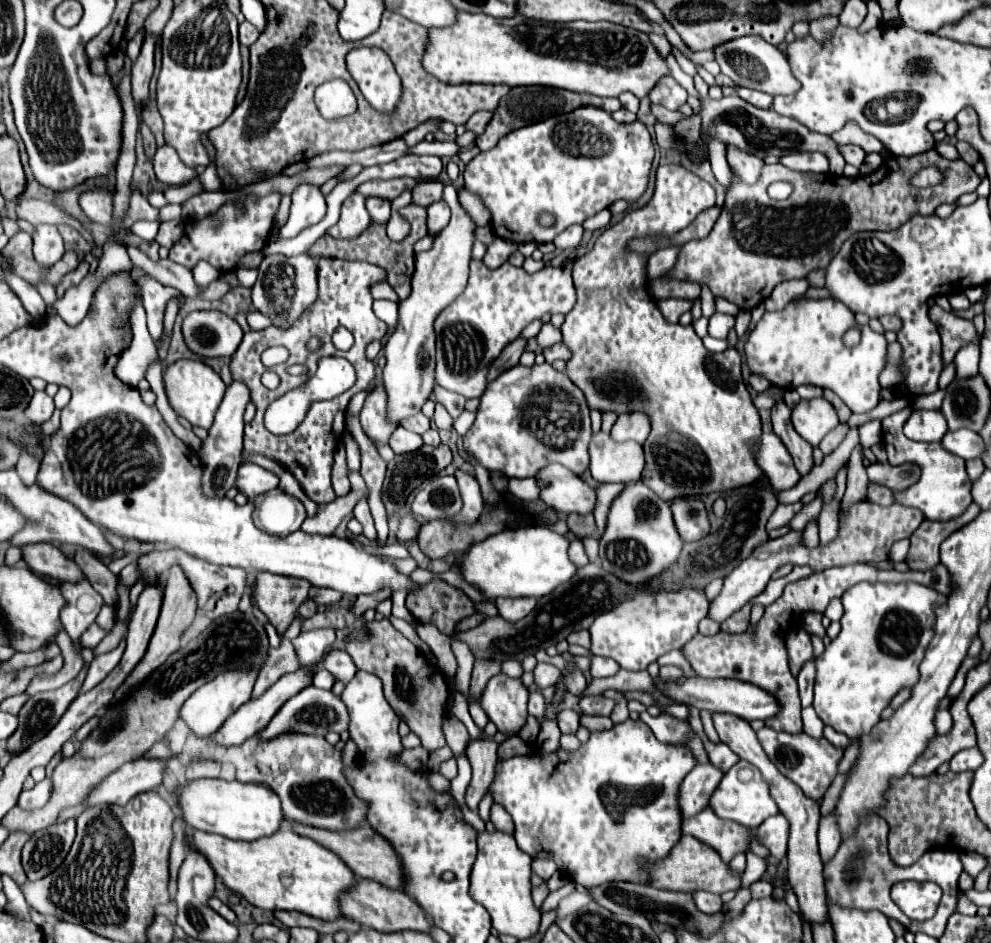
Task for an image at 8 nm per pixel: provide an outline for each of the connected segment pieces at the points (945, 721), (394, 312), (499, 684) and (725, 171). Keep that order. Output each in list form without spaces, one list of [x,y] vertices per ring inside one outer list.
[[[939,710],[937,712],[937,730],[941,734],[947,734],[951,728],[953,728],[953,718],[951,718],[949,710]]]
[[[375,300],[372,306],[374,314],[389,324],[389,328],[393,330],[398,323],[398,303],[390,300]]]
[[[499,672],[487,682],[481,694],[481,706],[489,720],[497,724],[499,732],[519,732],[527,720],[527,698],[529,690],[521,680]]]
[[[713,144],[713,152],[711,152],[711,158],[709,158],[711,166],[713,166],[713,174],[715,178],[719,180],[719,184],[723,188],[729,188],[731,186],[731,180],[733,180],[733,172],[727,164],[727,156],[725,156],[725,148],[721,148],[721,144]]]

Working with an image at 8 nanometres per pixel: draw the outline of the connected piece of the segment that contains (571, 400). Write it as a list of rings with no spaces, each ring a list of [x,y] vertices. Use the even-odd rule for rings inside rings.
[[[541,364],[541,366],[513,366],[509,372],[503,372],[497,380],[493,380],[493,384],[487,384],[487,392],[481,396],[481,404],[477,410],[477,418],[473,422],[473,426],[469,428],[469,432],[463,436],[463,446],[465,450],[473,452],[473,456],[477,456],[477,460],[489,470],[489,472],[501,472],[507,478],[529,478],[529,476],[537,476],[537,472],[541,472],[543,468],[547,468],[549,464],[561,464],[565,468],[569,468],[573,474],[581,476],[587,468],[589,468],[589,442],[591,442],[591,418],[589,418],[589,408],[585,402],[583,392],[569,380],[569,376],[565,372],[557,372],[551,364]]]

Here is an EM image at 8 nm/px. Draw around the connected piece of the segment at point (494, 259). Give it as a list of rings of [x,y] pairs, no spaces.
[[[495,238],[493,244],[487,248],[487,254],[483,258],[485,266],[489,268],[499,268],[503,262],[507,262],[507,258],[517,250],[515,242],[507,242],[503,238]]]

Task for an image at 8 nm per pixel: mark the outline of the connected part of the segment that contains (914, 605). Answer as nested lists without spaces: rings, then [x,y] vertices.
[[[859,582],[841,596],[841,604],[845,608],[841,632],[831,640],[823,656],[815,660],[817,678],[813,708],[827,726],[855,740],[861,732],[871,732],[879,722],[881,712],[889,706],[889,700],[901,688],[911,688],[917,682],[919,662],[933,638],[933,604],[937,604],[937,600],[945,600],[945,596],[919,582]]]

